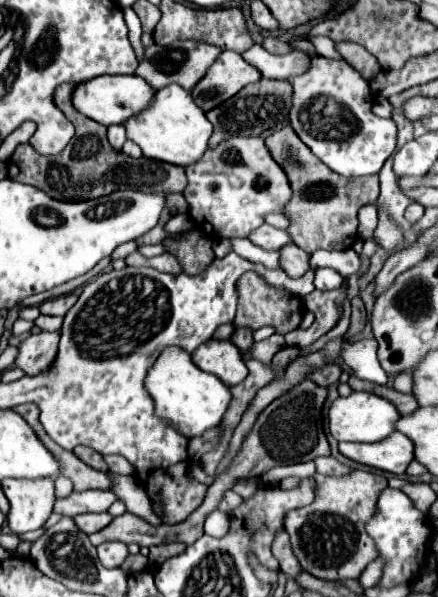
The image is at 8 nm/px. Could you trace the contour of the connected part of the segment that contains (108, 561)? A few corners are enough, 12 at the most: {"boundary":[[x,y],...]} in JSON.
{"boundary":[[102,543],[98,557],[104,567],[120,567],[128,557],[124,543]]}

